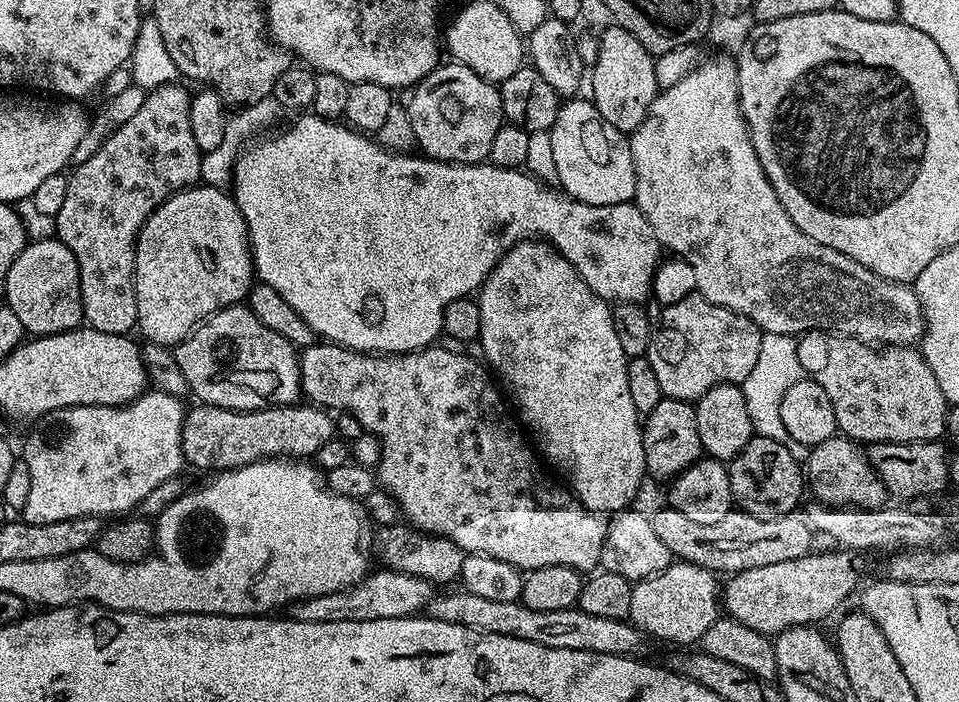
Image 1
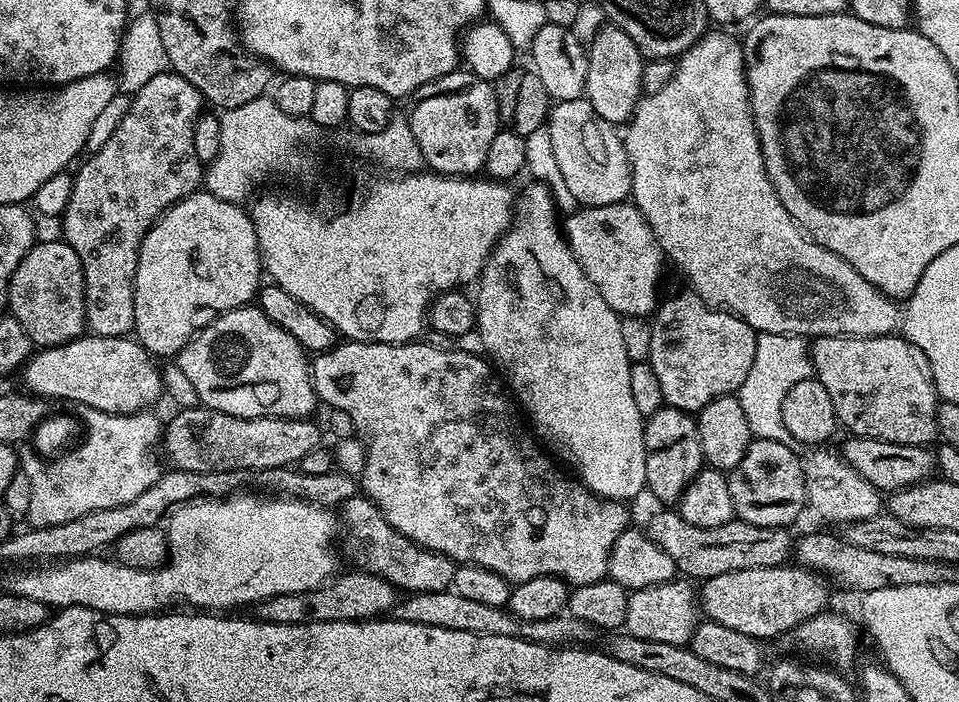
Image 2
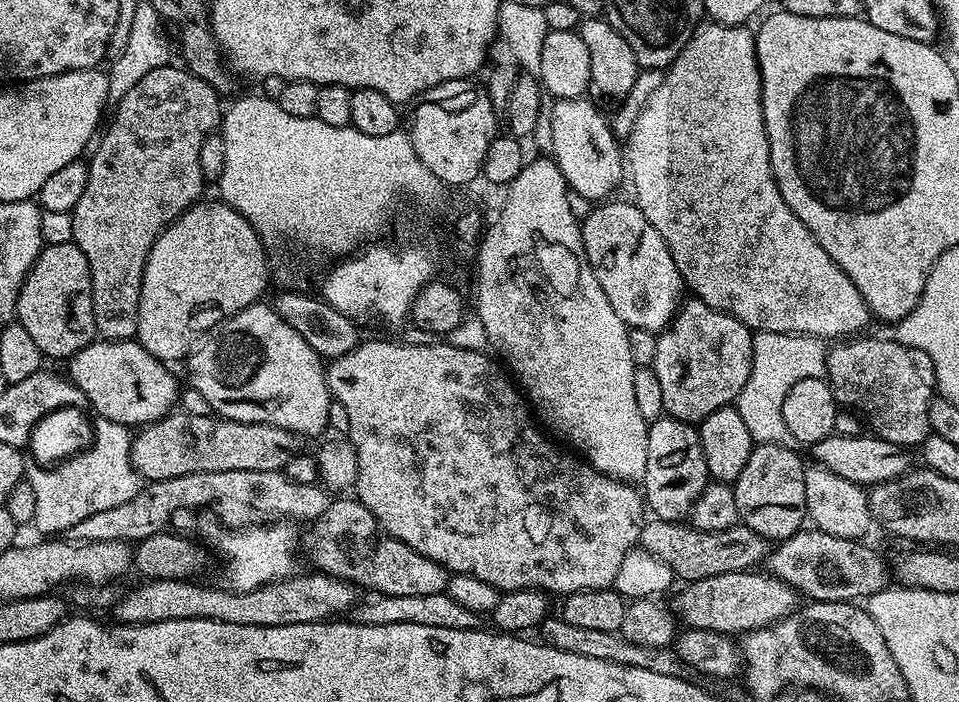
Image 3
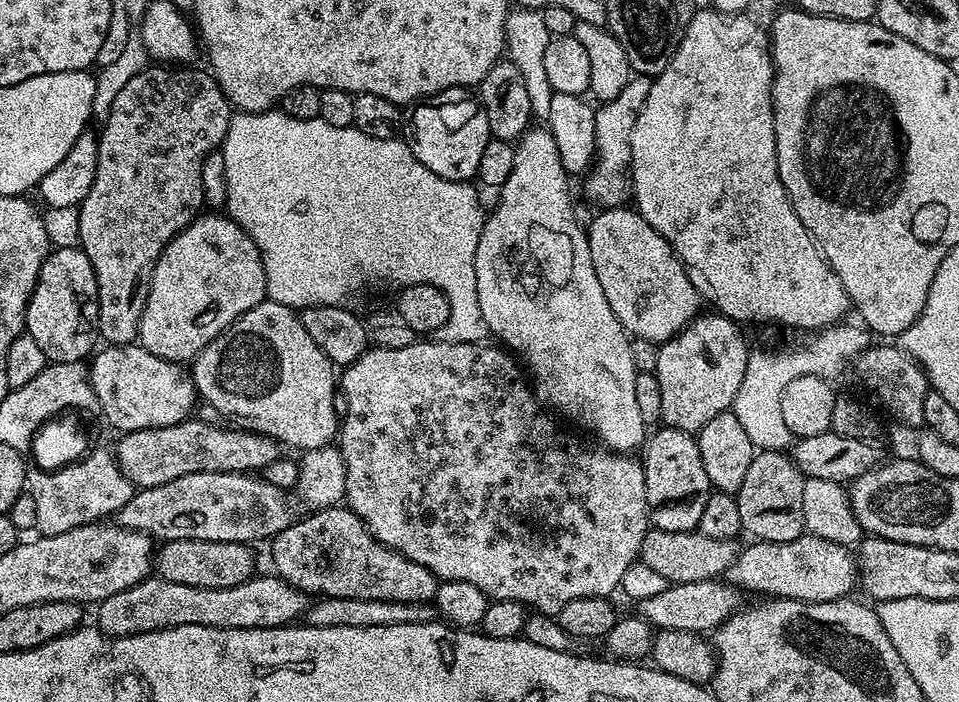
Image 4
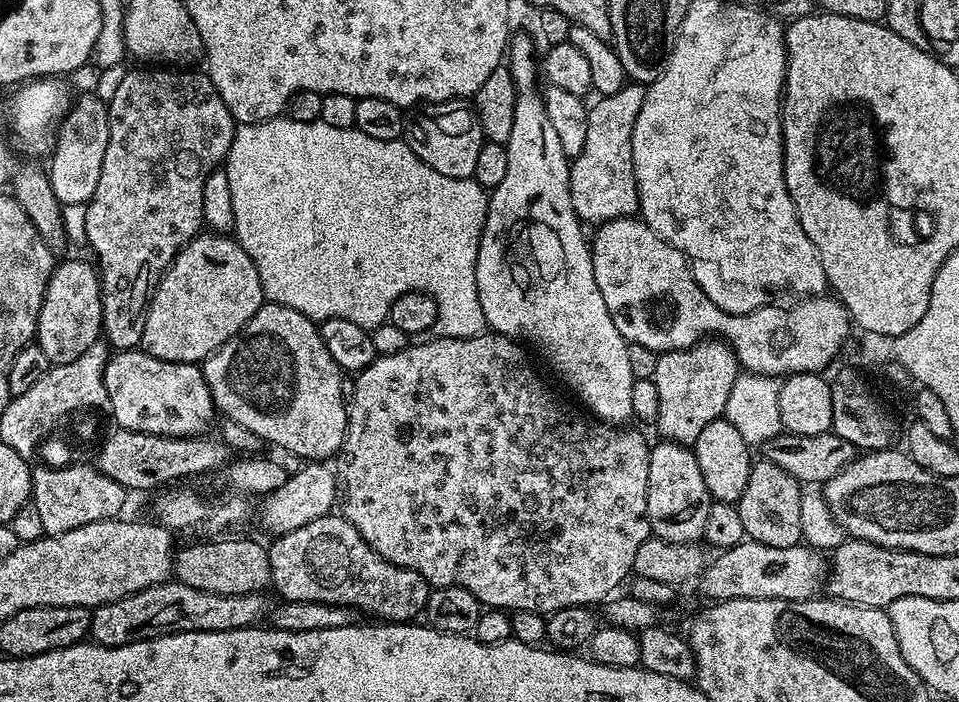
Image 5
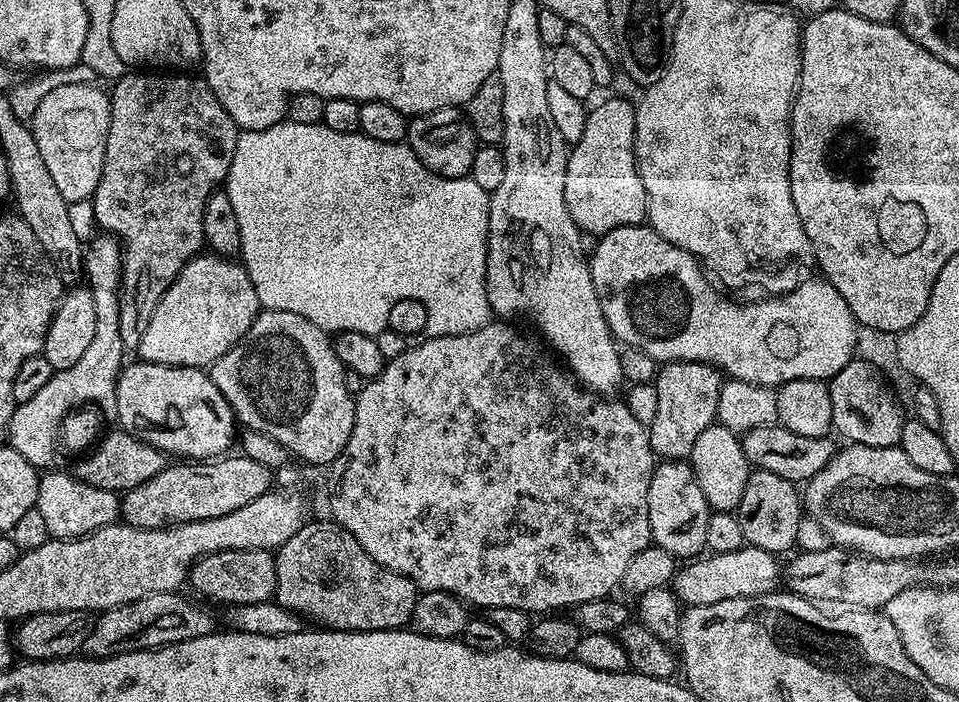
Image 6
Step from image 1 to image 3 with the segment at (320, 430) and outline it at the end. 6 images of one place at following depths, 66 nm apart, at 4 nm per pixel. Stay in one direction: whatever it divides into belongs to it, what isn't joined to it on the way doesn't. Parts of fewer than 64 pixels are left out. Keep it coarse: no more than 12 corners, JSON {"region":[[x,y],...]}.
{"region":[[173,411],[130,440],[148,482],[278,472],[301,451],[282,426]]}

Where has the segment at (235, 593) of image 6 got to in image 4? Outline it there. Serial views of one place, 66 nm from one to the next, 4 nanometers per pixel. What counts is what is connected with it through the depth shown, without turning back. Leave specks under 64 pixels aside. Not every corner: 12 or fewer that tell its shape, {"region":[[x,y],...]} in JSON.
{"region":[[166,540],[154,572],[182,586],[251,580],[253,549],[238,542]]}

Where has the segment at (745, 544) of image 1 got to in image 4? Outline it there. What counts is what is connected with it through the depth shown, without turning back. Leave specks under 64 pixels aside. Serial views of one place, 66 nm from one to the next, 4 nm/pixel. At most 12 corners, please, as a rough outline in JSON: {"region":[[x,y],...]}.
{"region":[[652,528],[639,563],[669,584],[714,580],[736,540]]}

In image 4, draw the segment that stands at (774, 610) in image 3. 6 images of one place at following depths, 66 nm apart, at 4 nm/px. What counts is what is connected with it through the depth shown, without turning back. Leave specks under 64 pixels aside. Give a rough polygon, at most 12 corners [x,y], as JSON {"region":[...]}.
{"region":[[723,579],[635,601],[653,629],[715,633],[742,607]]}

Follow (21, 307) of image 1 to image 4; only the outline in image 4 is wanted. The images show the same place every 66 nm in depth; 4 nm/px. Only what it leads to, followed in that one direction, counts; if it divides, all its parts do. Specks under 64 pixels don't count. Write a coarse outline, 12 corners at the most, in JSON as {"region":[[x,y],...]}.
{"region":[[84,249],[42,262],[26,334],[53,364],[98,344],[98,282]]}

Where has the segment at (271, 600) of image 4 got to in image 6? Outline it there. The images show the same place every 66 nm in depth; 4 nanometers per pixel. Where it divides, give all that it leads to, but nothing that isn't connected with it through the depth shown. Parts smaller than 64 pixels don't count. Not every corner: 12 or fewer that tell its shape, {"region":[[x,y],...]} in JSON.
{"region":[[179,591],[99,613],[83,655],[190,642],[217,631],[210,609]]}

